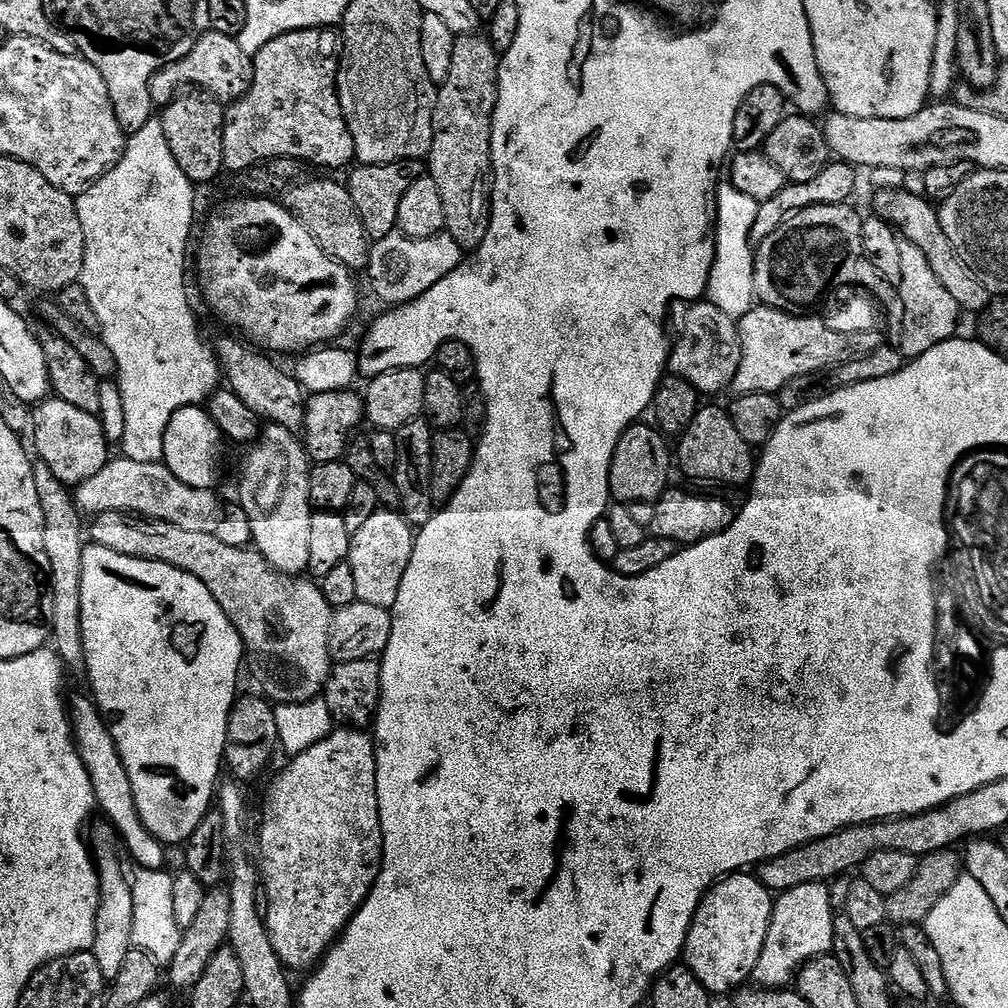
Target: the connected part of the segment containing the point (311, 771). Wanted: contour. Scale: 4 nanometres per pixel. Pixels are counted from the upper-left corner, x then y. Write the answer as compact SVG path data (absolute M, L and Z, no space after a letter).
M347 726L337 727L325 740L310 746L302 754L291 757L288 765L276 776L276 781L268 788L268 797L264 800L264 817L260 820L260 852L258 848L258 867L262 877L262 887L270 898L270 906L266 913L266 923L270 934L270 946L274 946L274 954L284 963L285 969L315 969L323 960L329 948L343 934L344 928L352 920L352 915L366 902L372 892L376 876L380 872L380 860L384 857L384 839L382 838L382 822L378 810L378 790L376 789L376 742L367 731Z

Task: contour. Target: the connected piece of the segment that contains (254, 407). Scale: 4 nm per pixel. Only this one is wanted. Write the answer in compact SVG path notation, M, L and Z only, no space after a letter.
M230 336L215 341L214 351L227 387L246 403L259 419L293 430L303 425L306 394L296 378L289 371L286 373L276 366L269 355L259 352L247 343L244 344Z

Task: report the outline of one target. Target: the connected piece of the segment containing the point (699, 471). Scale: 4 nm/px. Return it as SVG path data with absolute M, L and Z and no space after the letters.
M701 407L694 422L690 422L688 429L679 437L678 443L678 468L680 464L681 470L690 479L713 480L716 484L751 485L758 463L753 445L748 444L742 434L738 434L730 414L723 407Z

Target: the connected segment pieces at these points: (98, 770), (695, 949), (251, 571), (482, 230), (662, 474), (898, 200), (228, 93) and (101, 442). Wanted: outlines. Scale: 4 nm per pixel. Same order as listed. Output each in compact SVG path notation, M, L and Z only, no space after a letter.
M87 695L84 696L76 696L73 700L71 697L70 719L76 737L76 748L80 751L80 757L94 786L96 807L101 813L104 811L105 818L116 827L117 834L124 839L129 854L140 863L141 869L163 869L165 845L161 844L158 838L154 838L154 834L150 834L150 830L144 825L138 812L138 802L134 800L134 786L130 784L130 774L126 772L126 766L110 734L108 724L100 715L100 709L95 703Z
M744 870L717 880L709 888L694 914L682 957L686 967L709 992L731 993L751 977L766 942L766 930L770 930L773 903L774 893L762 883L759 875Z
M101 512L93 520L96 521L90 524L90 540L95 547L114 550L130 558L169 564L186 574L194 574L194 578L198 578L198 582L202 582L202 586L214 594L214 602L226 610L226 618L230 618L230 622L240 632L247 671L248 668L252 671L257 686L261 688L257 689L273 705L306 702L317 699L323 693L324 684L334 667L328 645L334 609L323 596L319 583L308 578L285 576L283 572L269 566L259 552L251 547L226 546L226 542L222 542L222 538L218 538L215 532L182 530L182 526L150 520L134 512Z
M484 34L458 36L454 42L454 58L450 61L450 74L439 85L434 110L434 138L426 157L426 172L442 193L442 210L446 210L446 232L463 250L475 250L486 238L490 207L489 176L492 171L492 115L498 102L501 57Z
M651 423L631 424L622 434L614 450L614 458L608 475L608 491L613 501L630 505L632 503L655 504L663 492L669 491L668 467L673 467L674 452L668 449L669 441L663 432Z
M884 188L876 196L875 215L882 217L886 223L903 233L907 239L912 241L912 244L918 246L926 254L930 266L934 266L934 274L938 274L942 286L946 286L950 298L954 298L954 302L958 302L960 309L965 313L979 314L983 312L990 303L988 288L970 270L970 266L966 266L966 262L962 262L962 258L954 250L950 238L946 238L946 230L942 230L940 214L934 207L933 201L923 195L920 196L915 196L912 192L903 192L900 188Z
M208 32L196 43L194 50L186 54L186 58L168 64L158 70L158 74L154 74L148 87L148 99L153 105L163 106L172 103L181 90L189 88L208 92L221 102L235 102L244 97L254 82L252 61L253 57L248 56L242 46L238 46L235 35L227 32Z
M49 398L35 405L32 417L34 430L30 440L31 443L36 443L35 455L39 463L50 466L54 478L58 478L63 484L79 486L94 478L94 474L98 474L98 470L108 464L110 441L102 430L99 415L78 410L78 406L70 406L70 402Z

